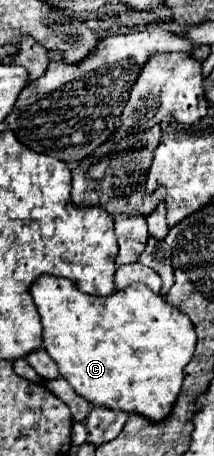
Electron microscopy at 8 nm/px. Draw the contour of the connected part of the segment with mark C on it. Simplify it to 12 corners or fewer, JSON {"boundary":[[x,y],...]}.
{"boundary":[[43,275],[43,347],[93,405],[171,413],[197,343],[139,283]]}

